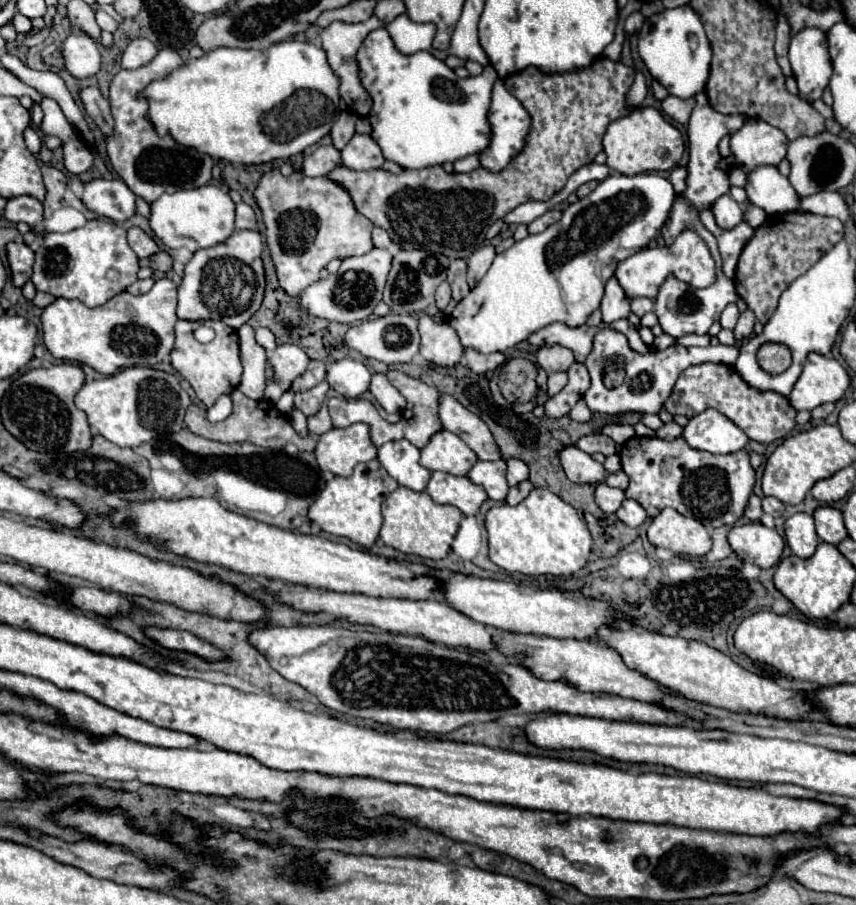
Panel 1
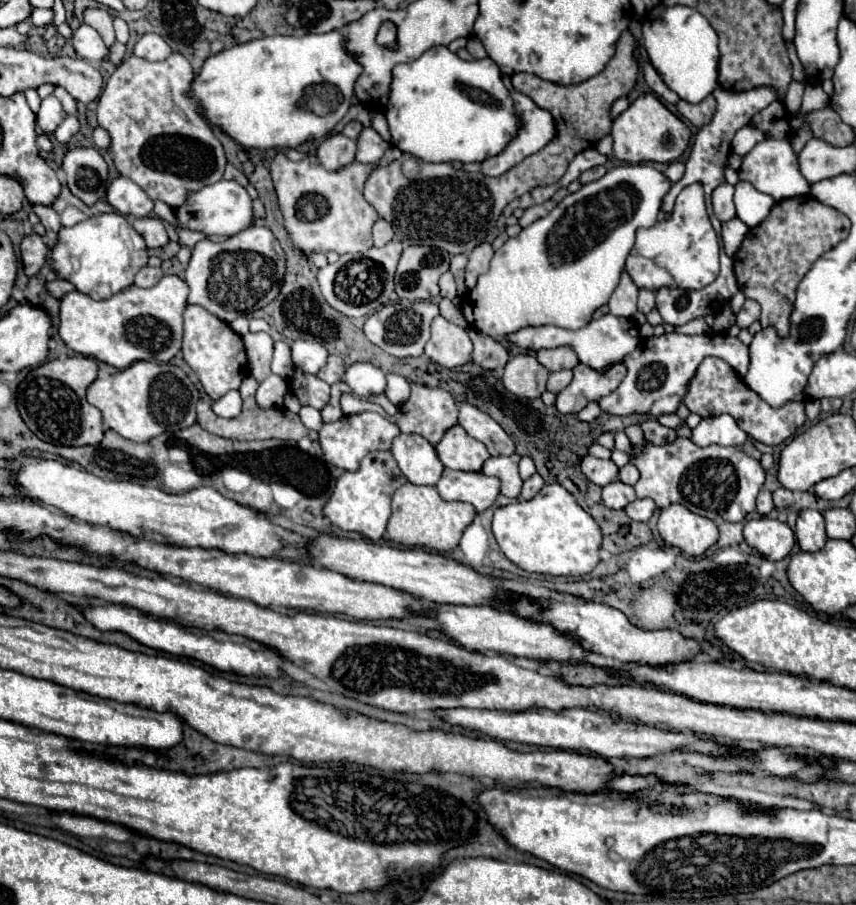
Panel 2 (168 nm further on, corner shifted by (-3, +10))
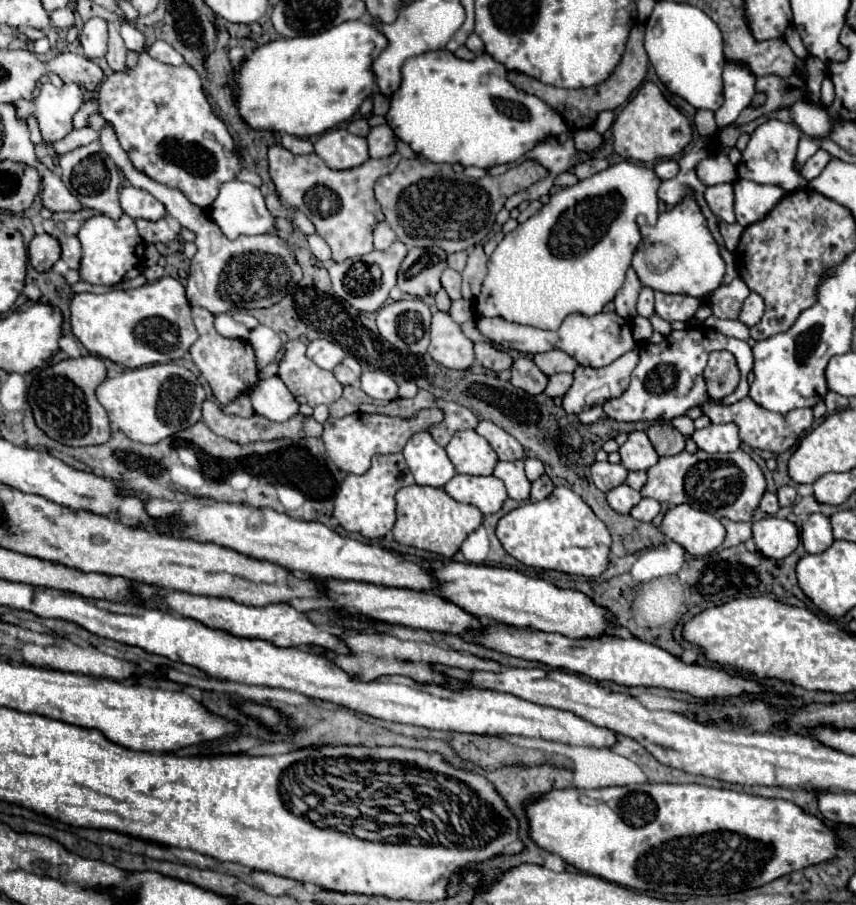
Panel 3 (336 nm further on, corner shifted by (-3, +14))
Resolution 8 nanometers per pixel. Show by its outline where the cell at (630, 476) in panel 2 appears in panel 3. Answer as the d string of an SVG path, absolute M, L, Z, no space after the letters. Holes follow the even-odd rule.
M631 471L629 477L627 477L627 485L633 487L635 491L641 491L645 481L647 481L647 473L645 471Z

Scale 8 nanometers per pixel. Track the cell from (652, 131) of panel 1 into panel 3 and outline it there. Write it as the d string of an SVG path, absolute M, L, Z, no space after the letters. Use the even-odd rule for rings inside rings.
M651 81L643 83L637 91L637 95L623 107L623 111L617 115L613 127L613 141L615 151L629 161L653 161L663 157L675 157L679 155L689 143L691 143L691 123L687 117L677 111L659 91L659 87Z

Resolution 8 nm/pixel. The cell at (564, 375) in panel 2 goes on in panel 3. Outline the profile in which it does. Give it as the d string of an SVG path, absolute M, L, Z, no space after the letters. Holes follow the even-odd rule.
M557 373L553 377L549 377L549 385L545 389L545 395L549 397L563 397L567 393L567 389L573 383L573 375L571 373Z

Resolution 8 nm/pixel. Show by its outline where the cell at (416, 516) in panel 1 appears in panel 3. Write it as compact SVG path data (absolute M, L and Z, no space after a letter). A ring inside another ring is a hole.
M411 485L397 493L397 521L393 527L393 537L401 545L411 545L417 549L427 549L443 557L453 557L465 537L477 531L483 523L483 513L467 503L451 499L443 489Z

